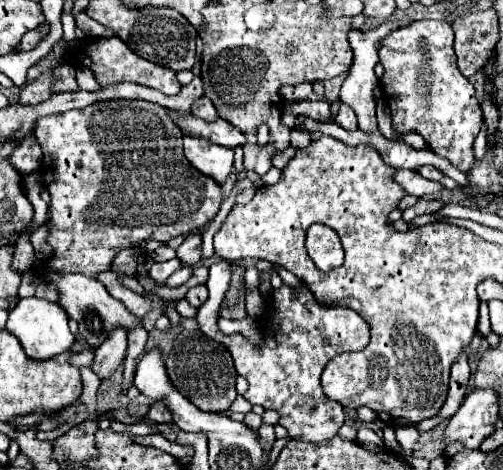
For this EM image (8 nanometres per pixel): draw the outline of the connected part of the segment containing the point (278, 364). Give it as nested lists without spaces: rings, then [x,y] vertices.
[[[219,261],[209,267],[209,299],[197,309],[195,319],[207,337],[229,349],[237,373],[249,381],[249,391],[243,397],[251,405],[275,409],[279,413],[279,425],[289,431],[291,439],[319,443],[335,437],[343,425],[343,407],[337,401],[327,399],[323,393],[321,369],[343,351],[363,349],[369,343],[369,325],[351,309],[317,303],[305,285],[299,289],[281,285],[281,289],[271,293],[271,323],[263,323],[259,345],[253,345],[248,338],[239,334],[227,337],[217,327],[217,311],[221,307],[221,297],[229,289],[229,281],[231,267],[227,261]]]

